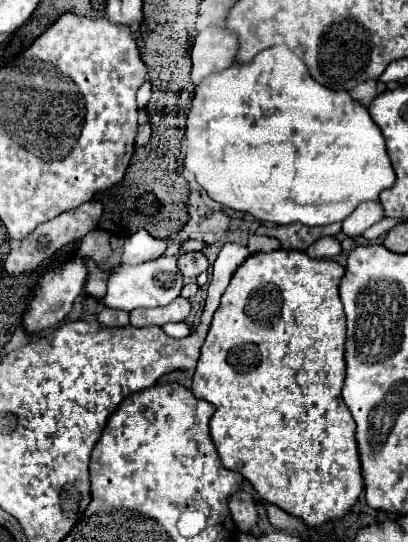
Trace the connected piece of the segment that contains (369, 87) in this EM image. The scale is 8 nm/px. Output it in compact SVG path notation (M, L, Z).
M367 80L354 87L349 93L356 101L359 101L365 107L376 97L376 86L378 81Z

